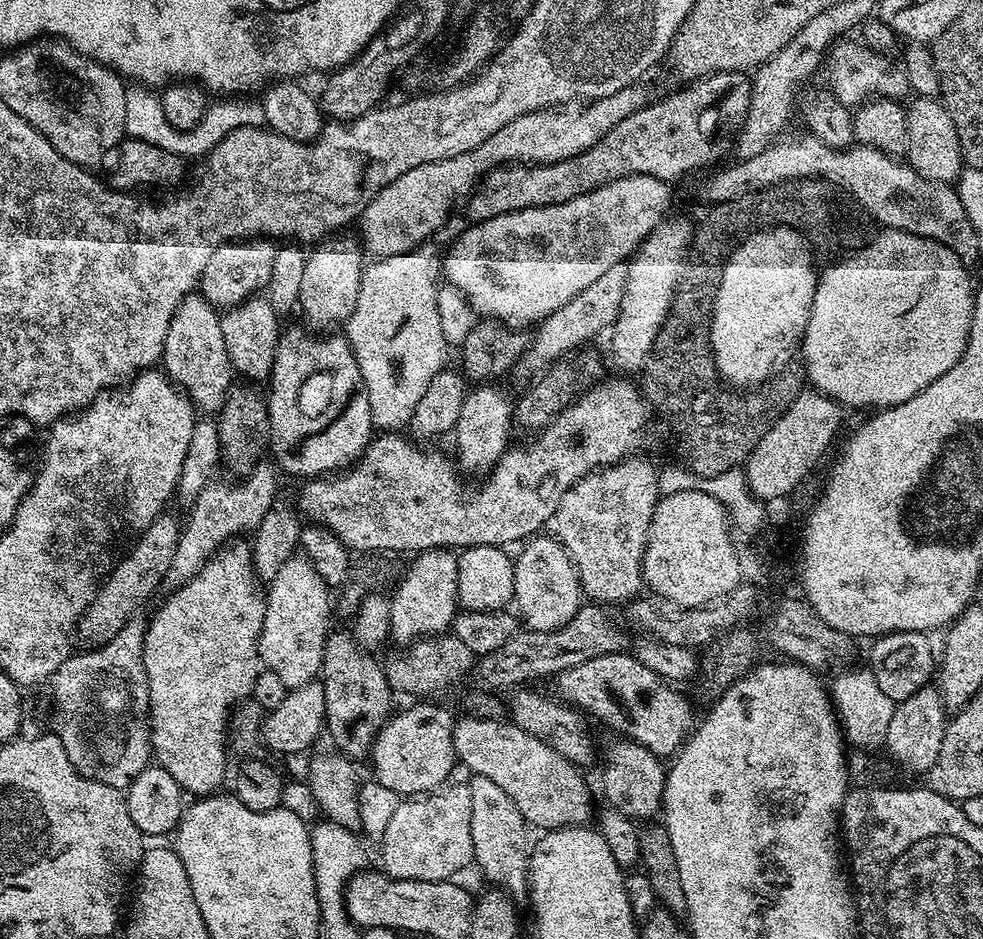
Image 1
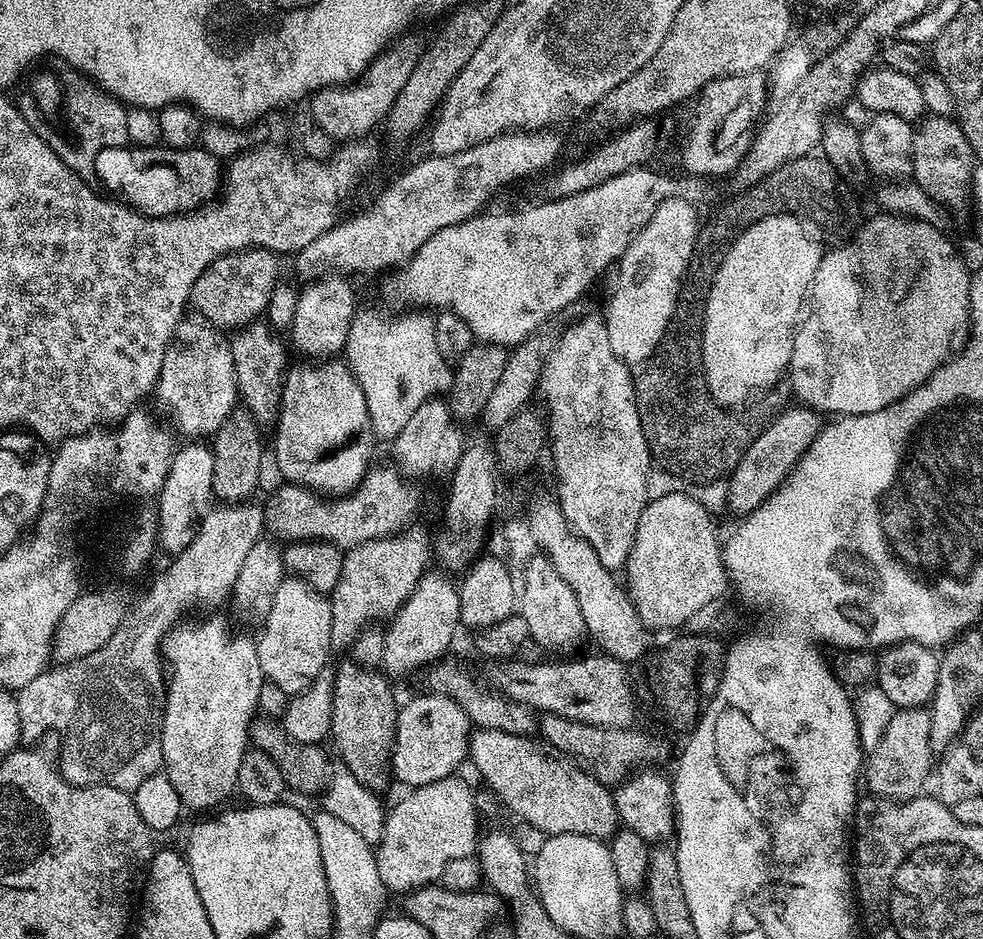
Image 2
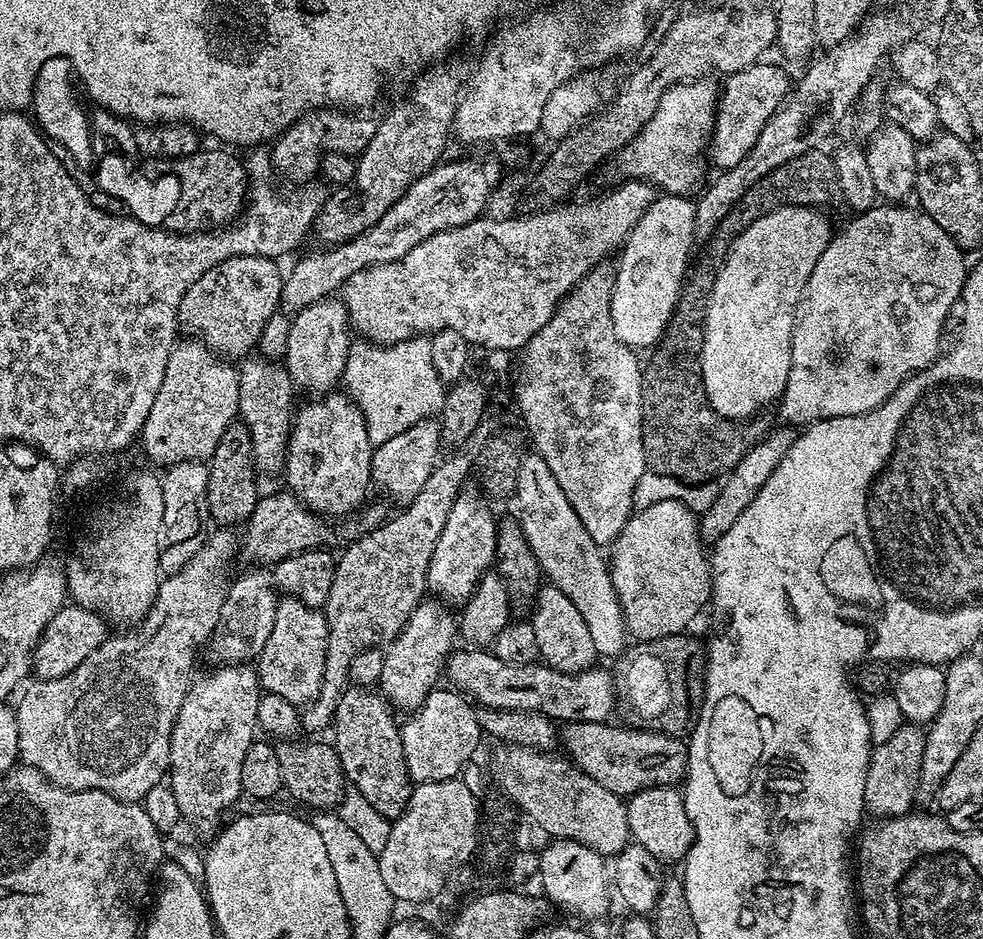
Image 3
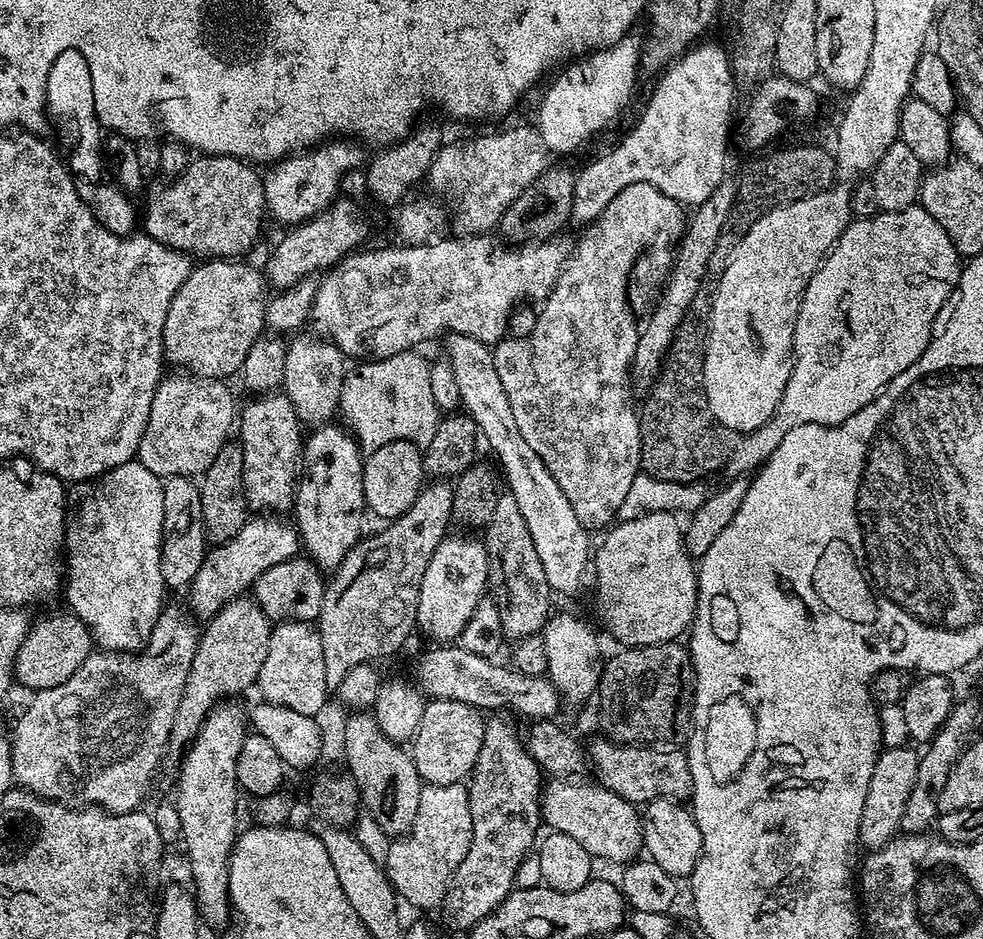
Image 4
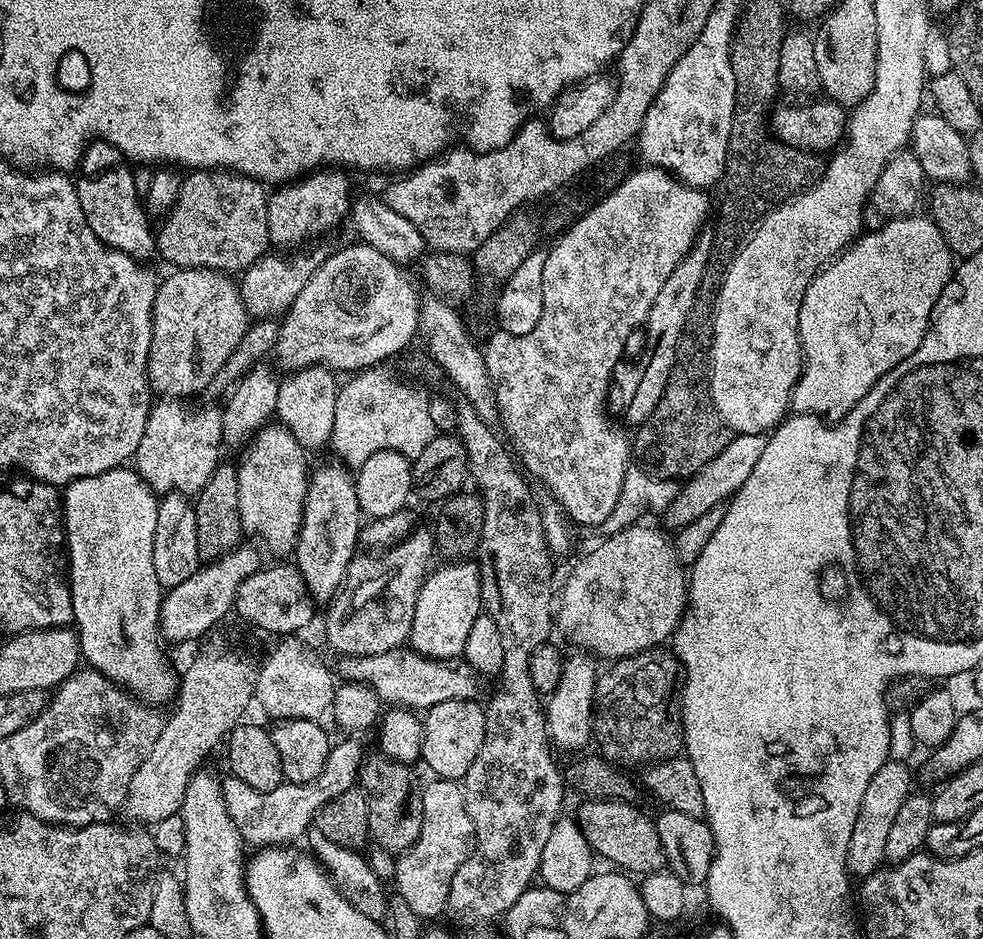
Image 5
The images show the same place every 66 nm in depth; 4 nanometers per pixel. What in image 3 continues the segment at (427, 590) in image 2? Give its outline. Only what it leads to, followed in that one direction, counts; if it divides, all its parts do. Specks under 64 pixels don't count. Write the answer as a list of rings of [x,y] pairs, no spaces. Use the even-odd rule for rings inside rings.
[[[424,598],[417,608],[410,614],[409,620],[402,628],[391,644],[383,649],[384,661],[382,662],[382,674],[378,691],[393,709],[401,708],[404,714],[411,714],[423,705],[424,699],[437,687],[436,679],[441,679],[442,669],[453,651],[452,643],[458,640],[458,620],[455,615],[451,616],[449,605],[436,598]]]

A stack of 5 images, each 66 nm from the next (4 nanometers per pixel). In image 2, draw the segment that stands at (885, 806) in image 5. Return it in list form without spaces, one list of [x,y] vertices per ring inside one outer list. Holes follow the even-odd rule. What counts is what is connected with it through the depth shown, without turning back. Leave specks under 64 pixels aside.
[[[927,707],[902,708],[893,711],[890,726],[882,734],[882,742],[867,753],[862,768],[863,783],[868,783],[867,791],[877,798],[893,802],[913,800],[925,791],[924,783],[929,783],[934,768],[934,753],[930,746],[930,711]]]

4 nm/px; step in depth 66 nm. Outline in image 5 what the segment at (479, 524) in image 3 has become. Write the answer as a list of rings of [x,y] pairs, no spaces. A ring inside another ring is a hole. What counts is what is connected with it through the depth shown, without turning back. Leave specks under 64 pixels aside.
[[[468,560],[441,563],[441,568],[434,567],[424,577],[424,583],[417,594],[417,606],[414,608],[413,626],[409,632],[410,647],[415,652],[429,656],[431,660],[455,660],[463,657],[466,637],[474,626],[474,618],[482,615],[480,603],[480,565]]]

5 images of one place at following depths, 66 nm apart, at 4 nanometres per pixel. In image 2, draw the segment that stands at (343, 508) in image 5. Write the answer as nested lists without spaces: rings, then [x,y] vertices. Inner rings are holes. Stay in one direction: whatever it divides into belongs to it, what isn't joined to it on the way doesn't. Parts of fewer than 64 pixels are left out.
[[[329,358],[319,362],[293,363],[284,374],[282,398],[276,428],[276,468],[290,484],[301,484],[329,498],[347,496],[362,482],[368,473],[372,460],[372,423],[370,410],[366,406],[366,394],[354,378],[347,363],[340,358]]]

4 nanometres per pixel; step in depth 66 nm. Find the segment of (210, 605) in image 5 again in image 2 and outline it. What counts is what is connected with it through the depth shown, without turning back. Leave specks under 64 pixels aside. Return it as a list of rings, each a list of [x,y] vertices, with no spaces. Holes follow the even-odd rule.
[[[384,464],[381,468],[369,467],[360,485],[347,496],[329,498],[319,492],[313,492],[310,488],[303,488],[301,484],[281,483],[281,488],[268,501],[263,501],[265,529],[273,537],[284,542],[325,540],[327,544],[333,544],[335,548],[341,550],[360,547],[371,540],[386,539],[388,536],[403,532],[415,521],[412,519],[420,512],[420,488],[416,485],[419,483],[409,479],[399,467],[389,464]]]

